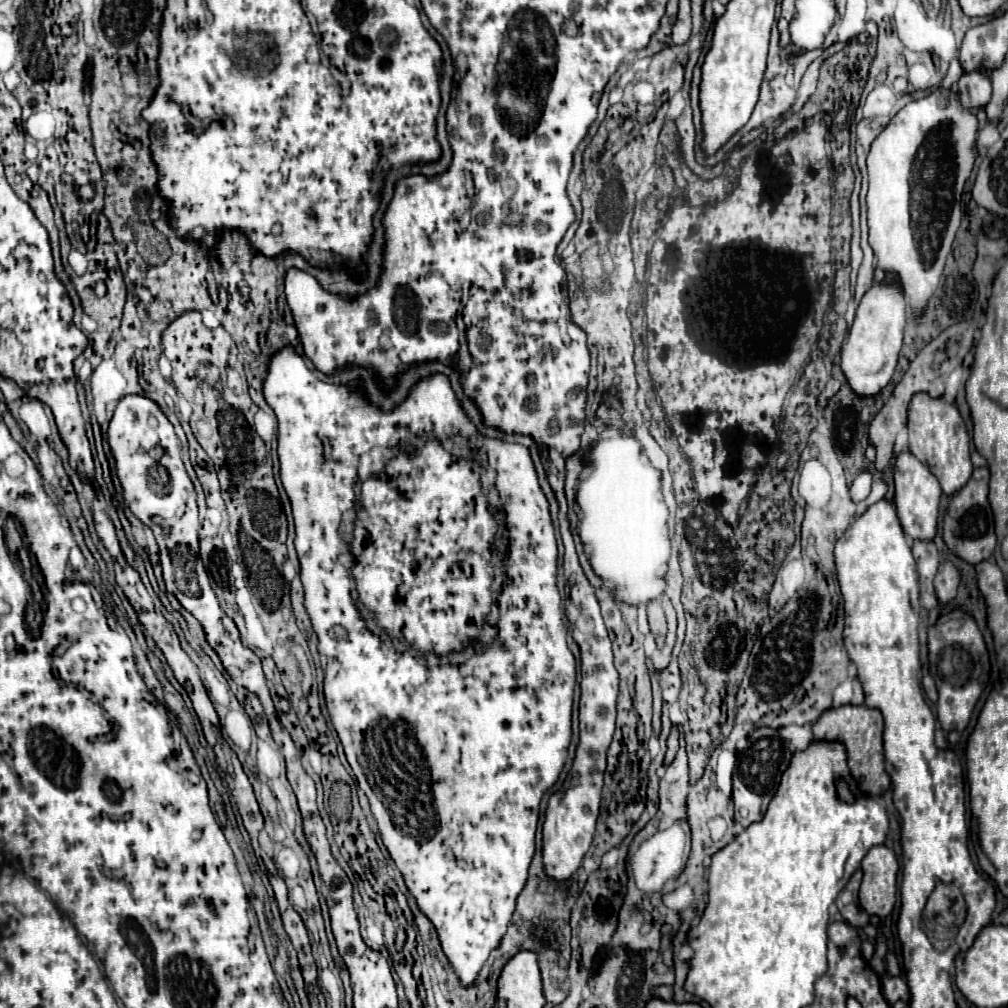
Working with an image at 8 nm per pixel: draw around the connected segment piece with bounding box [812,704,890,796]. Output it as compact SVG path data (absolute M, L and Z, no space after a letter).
M838 706L826 710L818 722L814 722L812 732L814 740L840 740L846 744L848 750L848 766L858 784L858 788L870 796L880 796L890 788L890 776L884 770L884 748L882 748L882 730L884 718L882 712L868 706Z

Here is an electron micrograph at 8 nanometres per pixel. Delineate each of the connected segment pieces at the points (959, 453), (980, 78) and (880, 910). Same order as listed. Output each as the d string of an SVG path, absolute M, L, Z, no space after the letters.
M916 394L910 402L908 432L910 432L910 452L930 468L930 472L938 478L942 492L948 498L952 498L958 490L962 490L962 486L966 486L974 470L970 462L970 436L966 432L958 408L954 404L946 404L942 398Z
M976 68L972 72L964 72L958 82L958 92L964 108L978 112L988 104L992 94L992 82L986 68Z
M874 846L862 860L862 886L860 886L860 906L870 916L886 918L896 902L896 876L898 860L892 848Z

